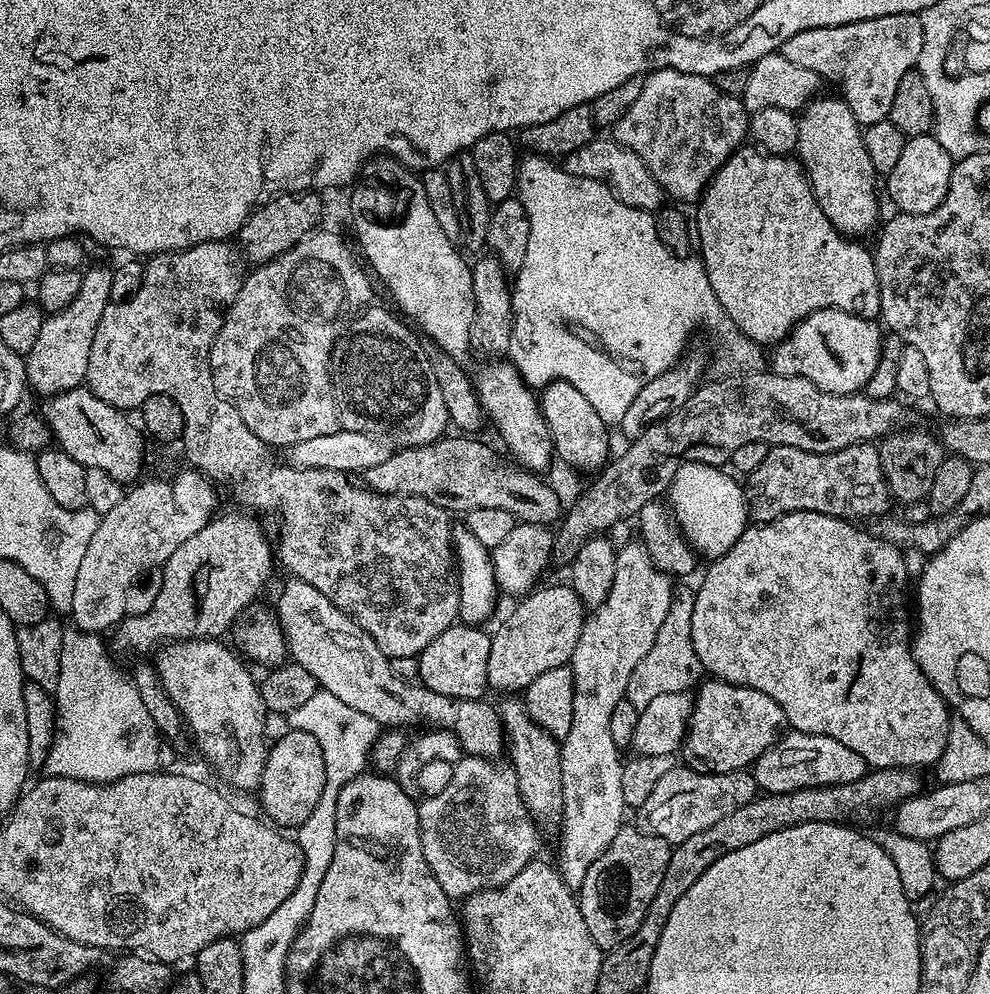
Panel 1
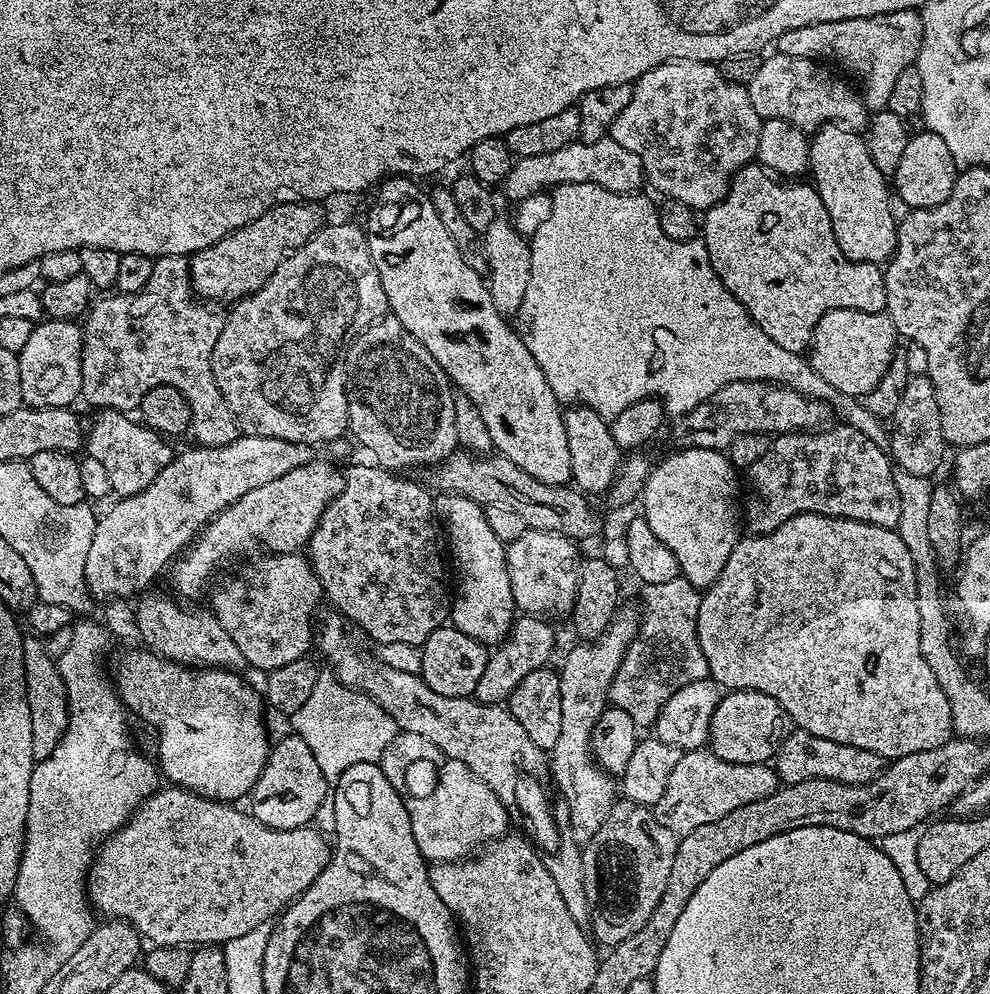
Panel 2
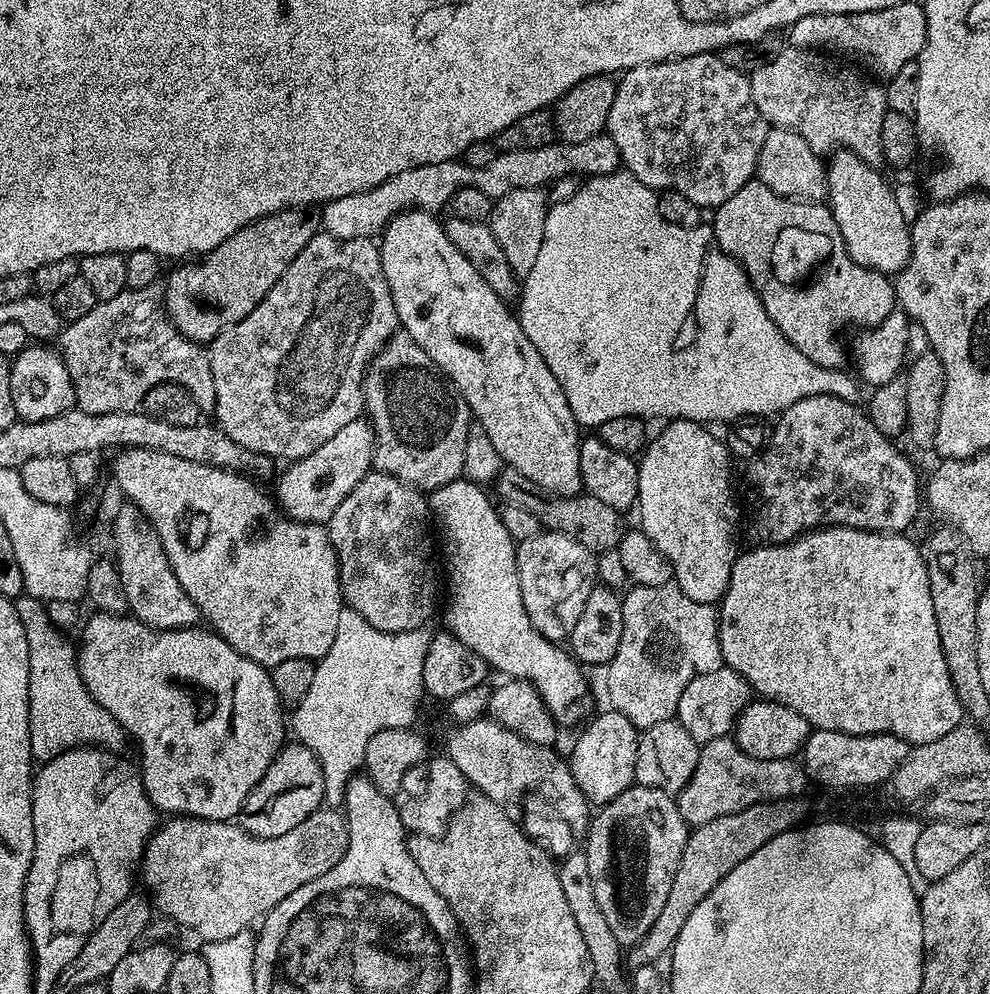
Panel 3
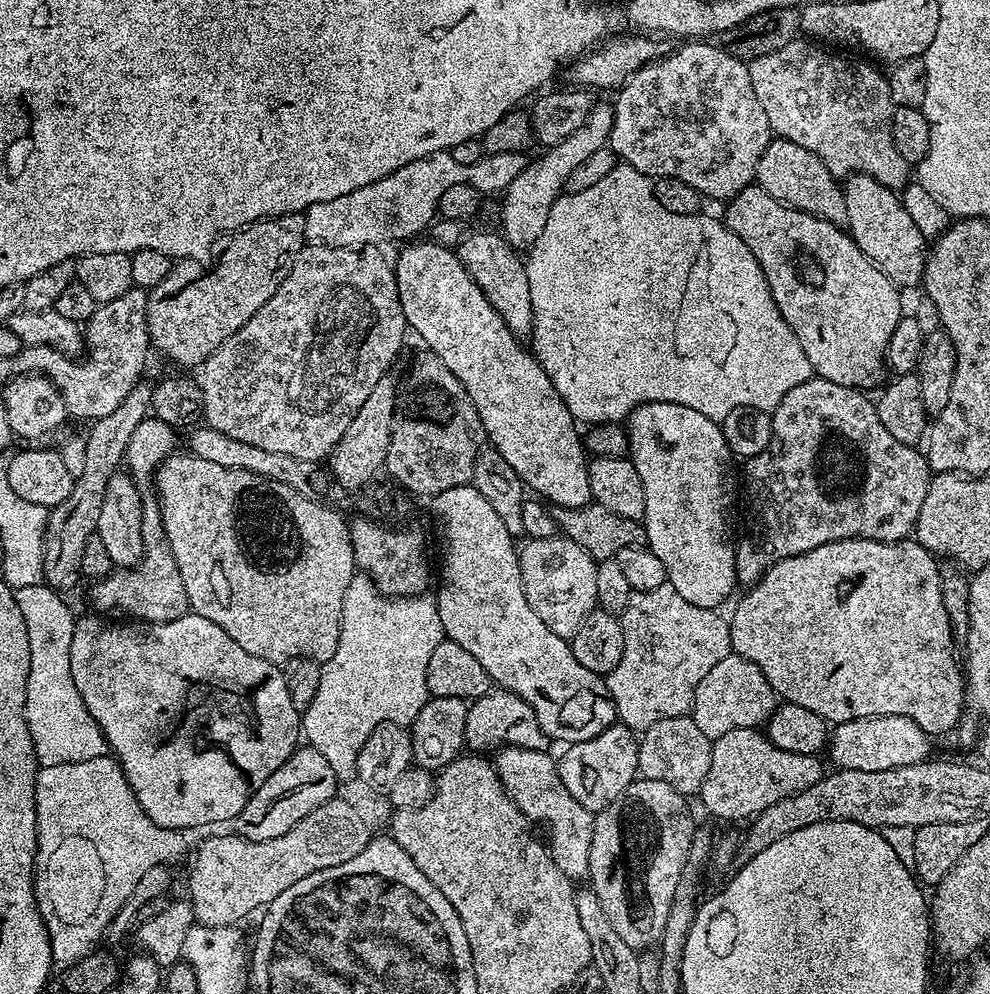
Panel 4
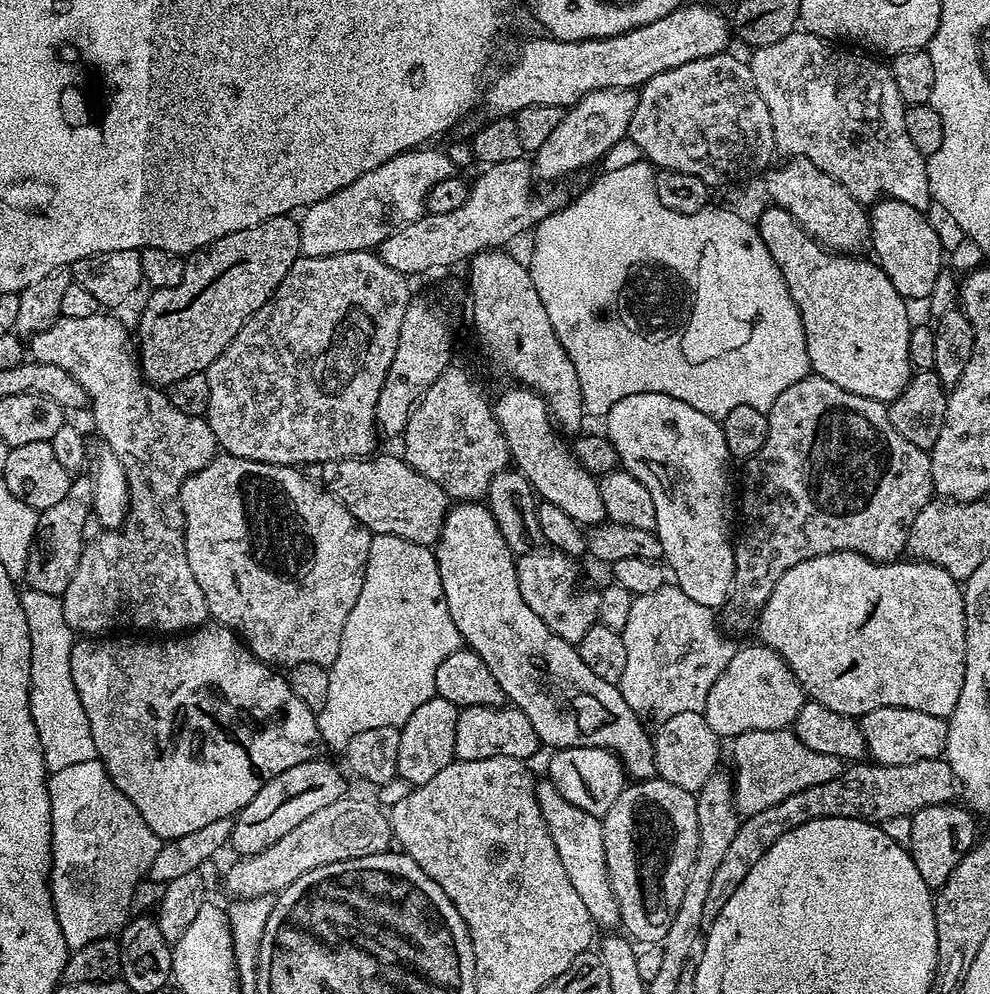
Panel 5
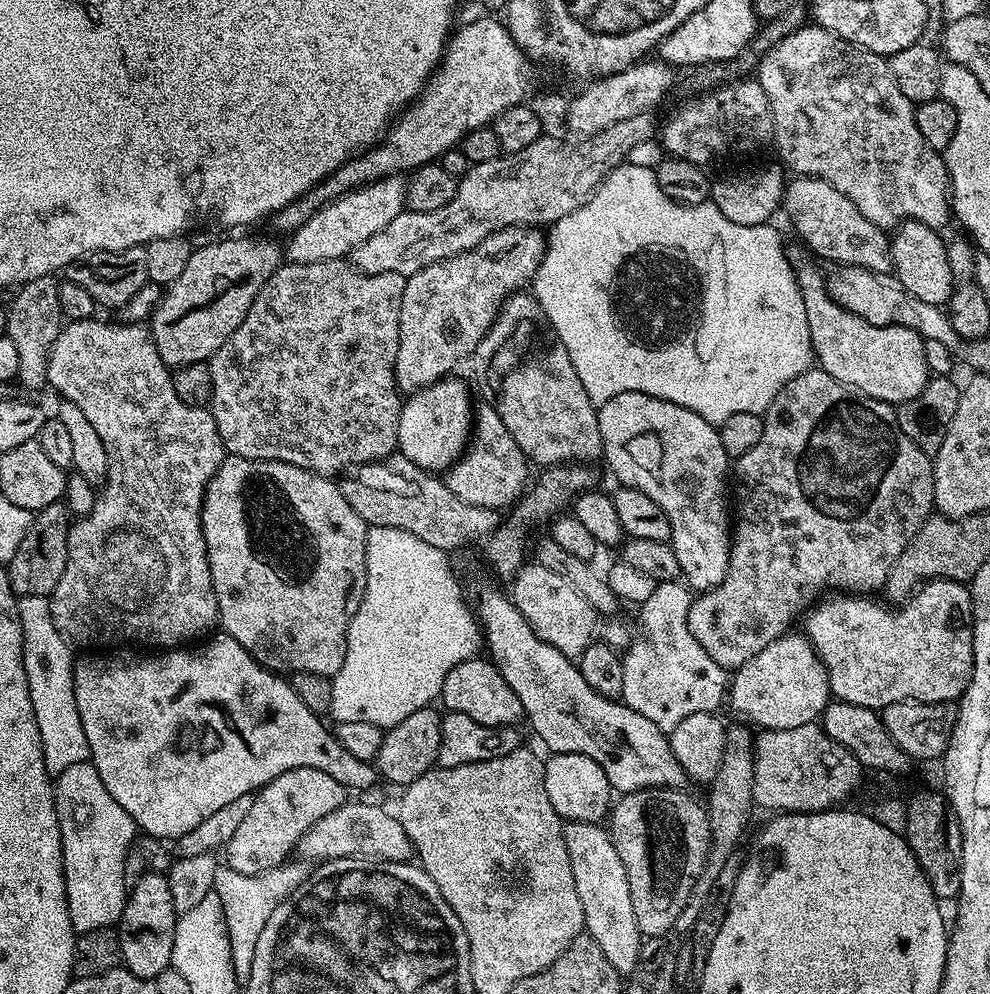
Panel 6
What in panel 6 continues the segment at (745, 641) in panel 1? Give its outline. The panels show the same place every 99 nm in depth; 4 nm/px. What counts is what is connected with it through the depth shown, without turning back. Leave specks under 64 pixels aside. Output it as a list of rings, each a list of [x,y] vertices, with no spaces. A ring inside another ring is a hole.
[[[933,578],[923,586],[916,588],[912,595],[899,605],[898,610],[900,612],[896,613],[891,612],[890,609],[892,608],[887,603],[884,603],[885,605],[879,604],[878,601],[872,600],[876,598],[869,598],[864,594],[832,594],[829,596],[832,596],[829,600],[822,601],[823,599],[821,599],[807,613],[807,616],[809,616],[806,635],[808,641],[814,646],[818,658],[824,663],[824,669],[828,675],[828,686],[831,695],[835,699],[842,702],[850,702],[854,706],[866,706],[867,708],[883,710],[886,706],[890,706],[894,702],[902,702],[903,700],[917,700],[927,704],[947,704],[959,701],[960,697],[964,695],[966,686],[972,680],[974,646],[972,645],[972,593],[961,581]]]

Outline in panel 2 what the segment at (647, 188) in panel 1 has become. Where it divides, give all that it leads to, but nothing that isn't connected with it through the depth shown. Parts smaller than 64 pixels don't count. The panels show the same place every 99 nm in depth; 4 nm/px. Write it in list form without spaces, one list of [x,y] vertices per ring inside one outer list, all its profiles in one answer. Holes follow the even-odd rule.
[[[606,135],[598,138],[598,142],[577,142],[562,146],[562,150],[554,150],[551,154],[519,157],[505,178],[502,191],[509,196],[509,201],[515,202],[530,198],[530,194],[535,192],[556,188],[559,184],[578,182],[602,186],[611,192],[636,194],[641,191],[640,184],[645,183],[644,167],[638,154],[626,150],[626,146],[618,146],[618,142],[614,142],[611,135]]]

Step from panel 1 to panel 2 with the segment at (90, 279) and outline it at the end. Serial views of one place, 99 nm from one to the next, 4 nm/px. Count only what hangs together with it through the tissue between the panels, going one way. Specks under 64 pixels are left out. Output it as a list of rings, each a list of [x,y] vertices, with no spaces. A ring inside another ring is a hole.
[[[41,319],[18,353],[22,398],[29,408],[67,408],[81,399],[84,330],[75,320]]]

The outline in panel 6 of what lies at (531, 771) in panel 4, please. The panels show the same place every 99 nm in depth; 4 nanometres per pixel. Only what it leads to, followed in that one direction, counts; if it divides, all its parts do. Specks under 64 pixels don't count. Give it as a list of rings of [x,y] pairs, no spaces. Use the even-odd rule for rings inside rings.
[[[574,820],[564,824],[564,841],[570,854],[570,870],[574,870],[574,882],[578,886],[578,898],[582,901],[587,935],[598,942],[614,970],[622,974],[637,971],[642,937],[638,918],[634,918],[634,902],[630,902],[626,866],[622,866],[622,858],[618,858],[609,829]]]

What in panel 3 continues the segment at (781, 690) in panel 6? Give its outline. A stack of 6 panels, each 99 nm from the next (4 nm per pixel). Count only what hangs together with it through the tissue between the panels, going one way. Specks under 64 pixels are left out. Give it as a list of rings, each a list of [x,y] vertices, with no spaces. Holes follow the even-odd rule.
[[[723,666],[690,682],[678,701],[675,719],[679,720],[682,727],[688,731],[690,738],[694,738],[697,744],[703,746],[714,738],[729,735],[737,718],[753,696],[752,687],[743,676],[733,668]]]

